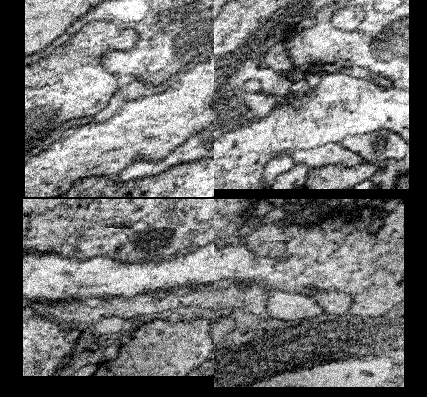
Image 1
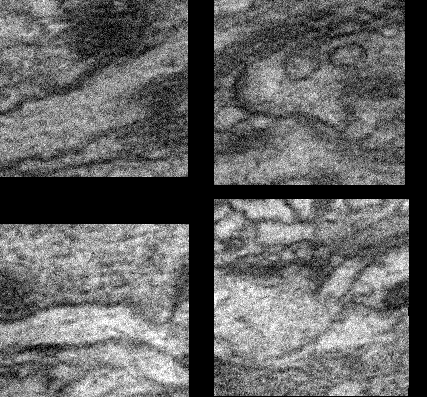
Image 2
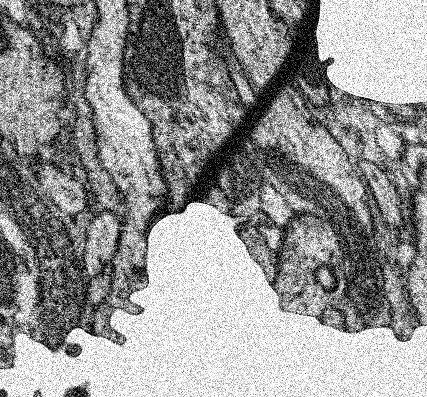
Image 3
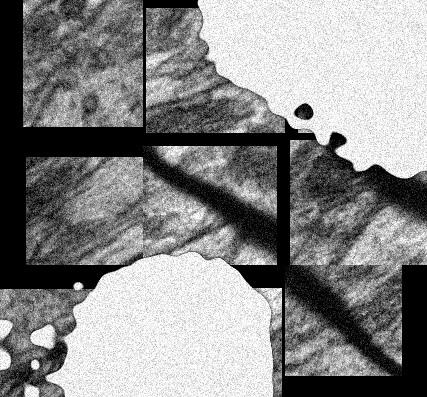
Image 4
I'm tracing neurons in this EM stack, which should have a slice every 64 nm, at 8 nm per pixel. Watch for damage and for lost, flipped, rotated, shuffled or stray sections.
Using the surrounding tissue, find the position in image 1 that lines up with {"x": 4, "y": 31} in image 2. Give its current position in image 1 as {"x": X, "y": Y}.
{"x": 95, "y": 41}

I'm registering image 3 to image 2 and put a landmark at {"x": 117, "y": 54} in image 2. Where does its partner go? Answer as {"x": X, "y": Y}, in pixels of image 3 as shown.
{"x": 301, "y": 95}

